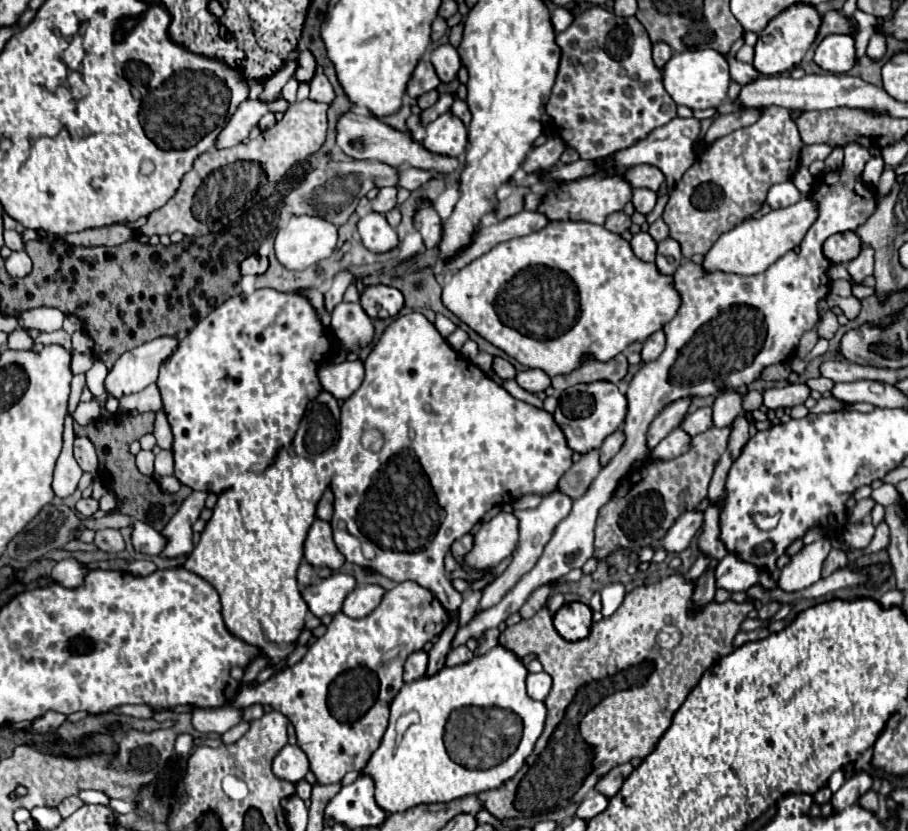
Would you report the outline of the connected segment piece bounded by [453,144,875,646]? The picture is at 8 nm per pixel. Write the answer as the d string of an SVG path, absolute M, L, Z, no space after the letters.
M859 144L845 146L843 168L837 172L825 172L815 180L813 198L819 202L819 218L805 234L799 254L787 252L763 274L755 276L723 274L721 270L707 272L695 262L685 262L677 268L673 274L673 284L681 296L681 306L677 316L663 326L667 346L661 356L643 364L629 382L629 404L623 424L627 440L623 448L607 466L599 470L587 492L573 502L569 516L559 522L533 570L529 570L499 604L479 612L469 624L461 626L453 638L453 646L465 644L469 638L479 638L489 628L503 626L505 620L523 606L535 588L559 580L573 568L581 568L593 556L593 528L597 512L609 502L619 480L629 474L631 466L651 456L651 450L647 450L647 430L669 402L685 396L709 396L723 390L745 388L759 378L763 368L785 362L793 356L799 338L807 330L813 330L819 322L817 300L829 294L829 278L825 270L831 262L821 252L823 242L837 232L857 230L857 226L861 226L875 212L875 194L861 180L863 166L869 158L867 148Z

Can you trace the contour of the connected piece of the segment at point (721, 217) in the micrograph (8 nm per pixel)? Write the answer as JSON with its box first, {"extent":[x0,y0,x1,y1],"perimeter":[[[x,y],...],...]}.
{"extent":[663,106,803,258],"perimeter":[[[781,106],[765,108],[755,124],[717,138],[707,146],[675,184],[663,210],[663,220],[671,230],[669,236],[681,244],[683,258],[707,254],[721,234],[755,214],[773,184],[791,180],[799,168],[801,148],[803,140],[791,120],[791,112]]]}

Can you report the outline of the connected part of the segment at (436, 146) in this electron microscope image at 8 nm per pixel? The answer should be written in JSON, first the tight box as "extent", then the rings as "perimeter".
{"extent":[423,112,467,156],"perimeter":[[[447,112],[433,120],[427,128],[427,136],[423,138],[423,146],[429,152],[445,154],[445,156],[459,156],[465,150],[467,144],[467,130],[455,114]]]}

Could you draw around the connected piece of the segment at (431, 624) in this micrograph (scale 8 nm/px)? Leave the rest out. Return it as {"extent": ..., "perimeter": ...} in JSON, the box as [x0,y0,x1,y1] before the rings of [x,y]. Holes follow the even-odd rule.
{"extent":[231,582,449,784],"perimeter":[[[401,582],[393,590],[385,592],[381,604],[365,618],[349,618],[343,612],[337,612],[331,624],[327,626],[327,632],[317,638],[307,654],[295,664],[289,666],[275,676],[271,676],[267,682],[259,684],[257,688],[243,686],[237,696],[233,698],[231,706],[235,708],[247,708],[255,702],[259,704],[271,704],[277,712],[285,714],[291,724],[295,726],[297,732],[297,744],[303,748],[303,752],[309,758],[309,766],[313,774],[317,776],[319,784],[331,784],[331,782],[341,782],[341,778],[347,772],[361,772],[363,766],[367,764],[367,758],[379,748],[379,742],[387,730],[387,720],[389,720],[389,706],[391,700],[397,696],[397,692],[403,688],[403,664],[409,654],[423,650],[423,646],[433,640],[435,636],[441,634],[443,626],[449,622],[447,612],[443,610],[441,602],[431,594],[427,588],[419,586],[417,582]],[[341,674],[345,676],[347,682],[335,684],[341,686],[337,688],[337,694],[331,694],[331,684],[337,680]]]}

